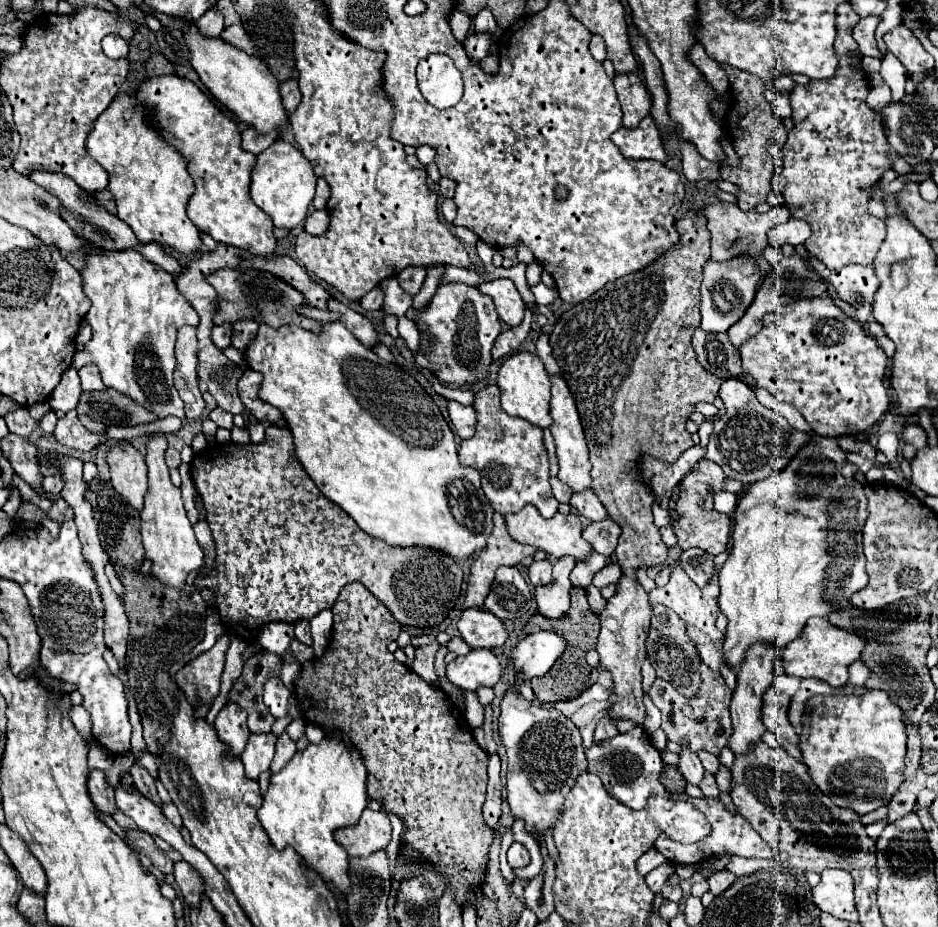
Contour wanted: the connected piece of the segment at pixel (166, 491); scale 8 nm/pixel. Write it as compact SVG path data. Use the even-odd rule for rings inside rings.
M152 434L146 442L146 464L148 464L148 492L142 508L142 542L146 558L152 560L152 574L168 586L184 586L186 576L204 566L204 552L196 542L192 524L186 516L180 490L172 484L164 452L168 448L164 434Z

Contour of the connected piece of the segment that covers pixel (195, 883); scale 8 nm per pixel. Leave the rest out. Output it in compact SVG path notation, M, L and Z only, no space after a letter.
M176 862L174 864L174 880L180 886L182 896L184 896L184 902L188 906L200 904L200 898L204 894L202 876L198 876L198 872L194 872L194 868L190 868L190 864Z

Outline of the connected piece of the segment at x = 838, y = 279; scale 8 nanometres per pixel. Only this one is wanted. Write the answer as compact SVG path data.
M846 264L838 270L832 270L830 284L834 286L836 294L854 306L856 320L862 324L870 322L874 292L878 290L878 278L874 266L860 266L860 264Z

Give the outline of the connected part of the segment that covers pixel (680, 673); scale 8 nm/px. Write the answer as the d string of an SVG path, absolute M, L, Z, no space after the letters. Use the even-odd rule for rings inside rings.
M662 604L652 606L652 622L650 622L650 632L646 640L646 650L658 678L670 680L674 688L678 688L678 692L682 692L684 696L698 696L700 654L696 650L694 640L686 634L686 624L674 612L670 612L670 608Z

